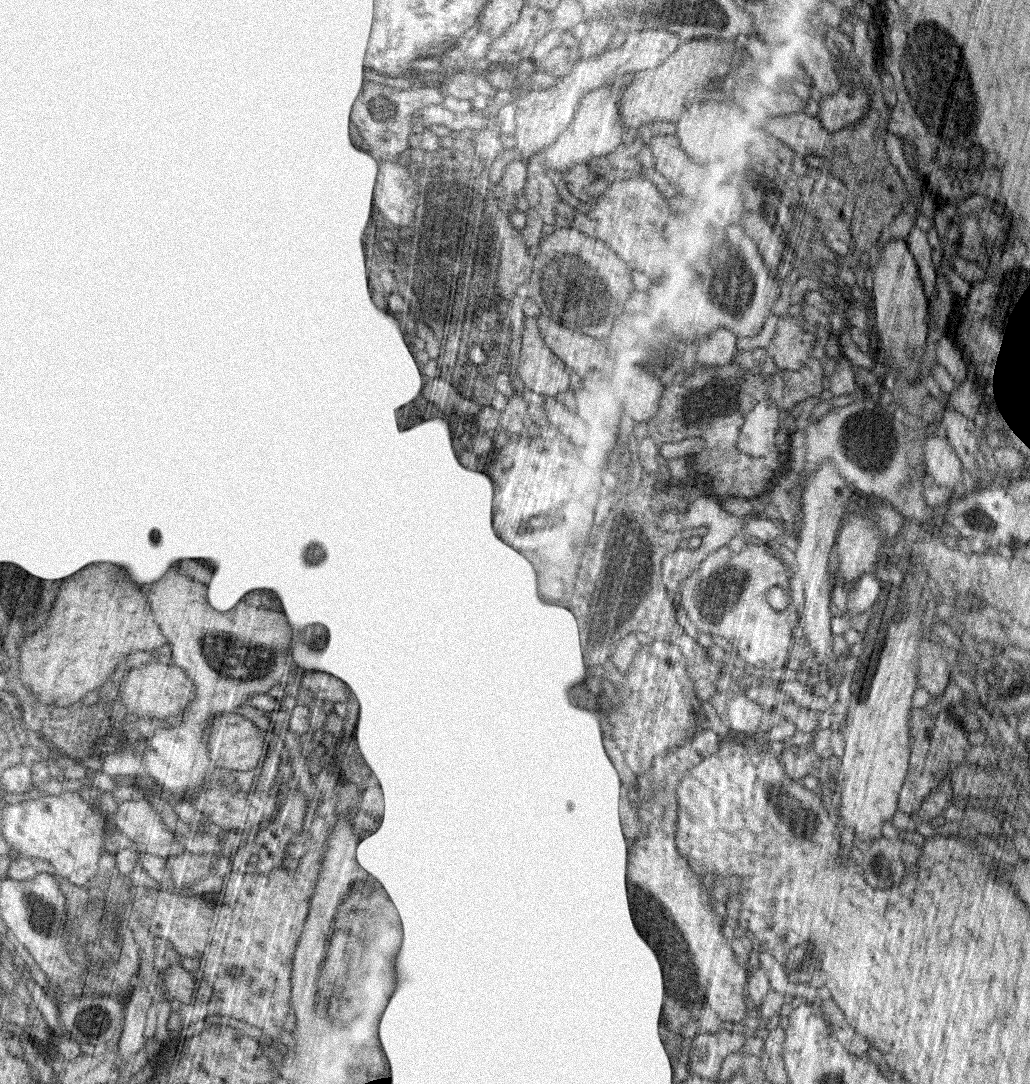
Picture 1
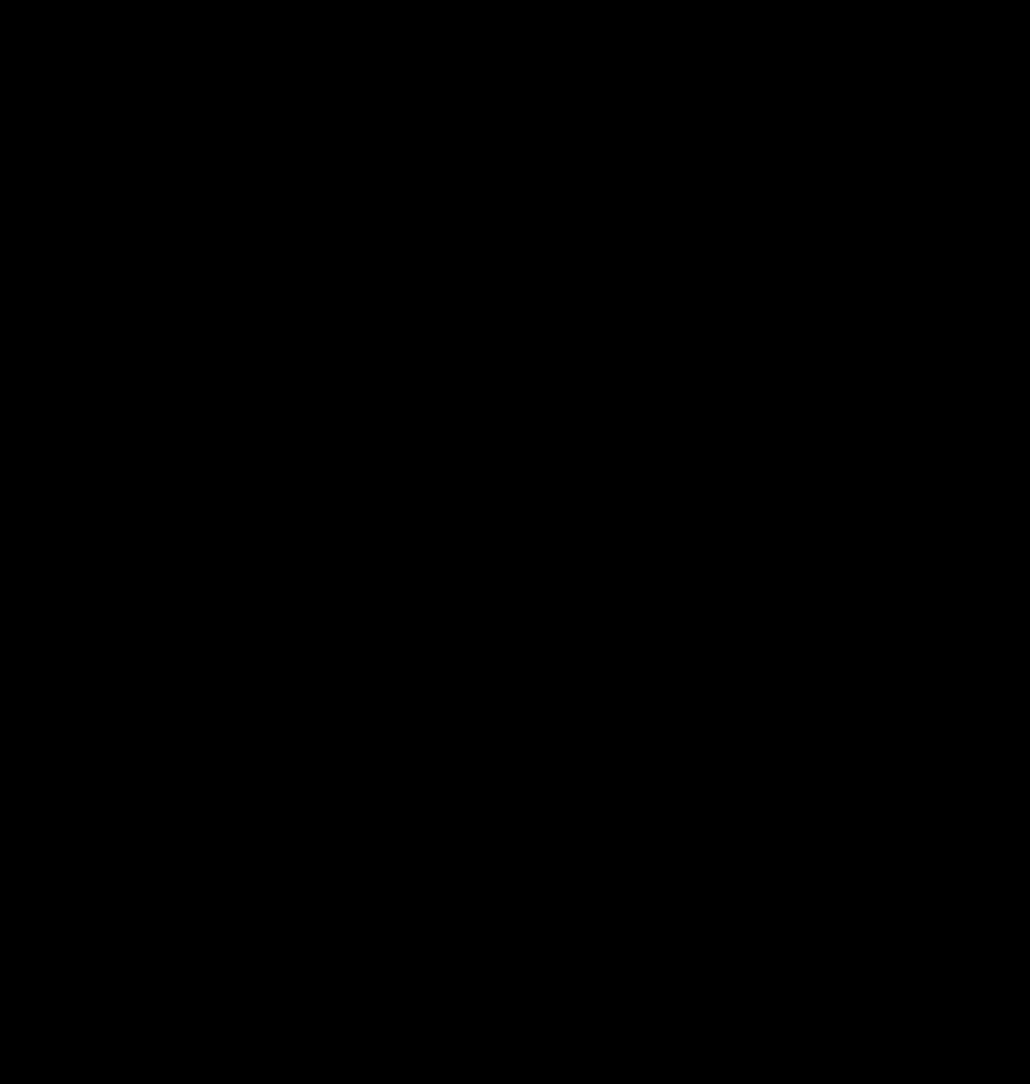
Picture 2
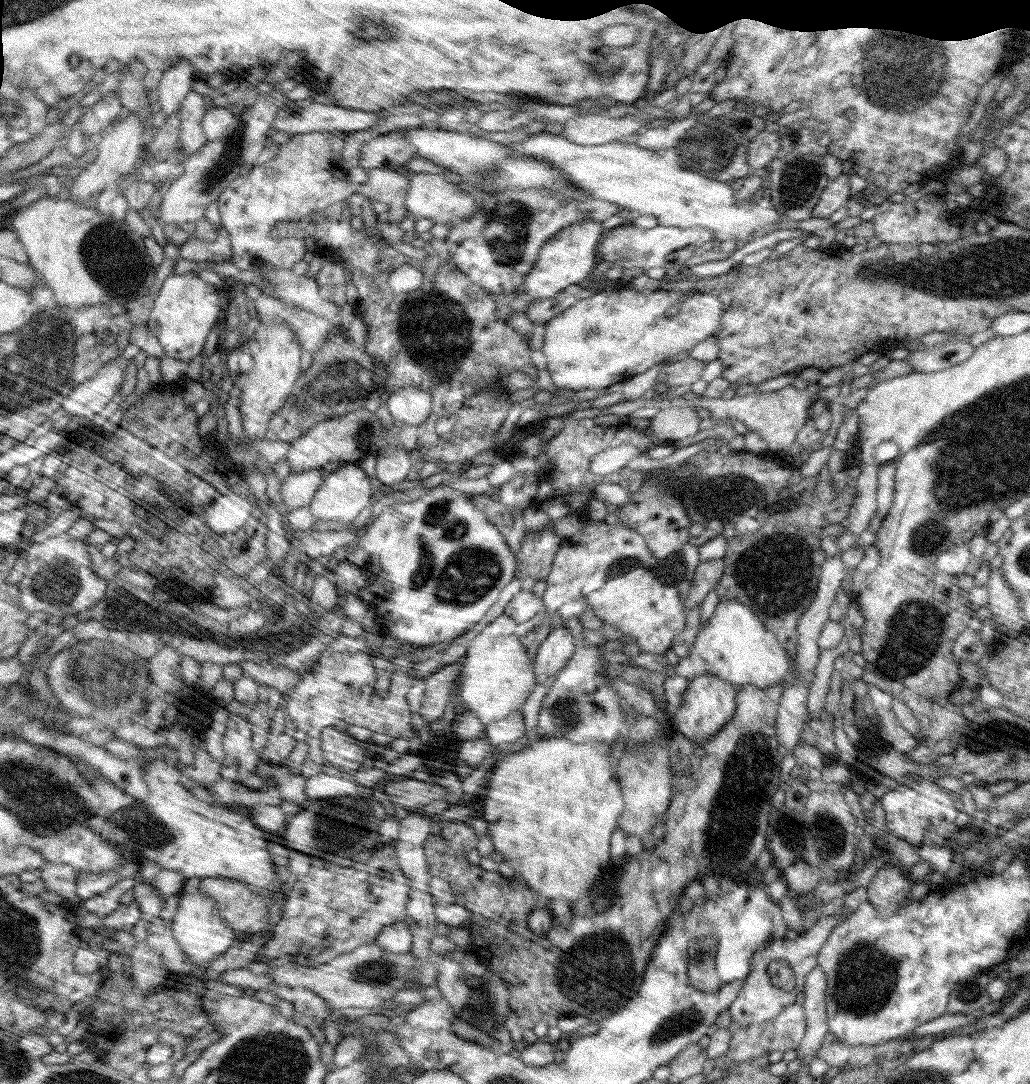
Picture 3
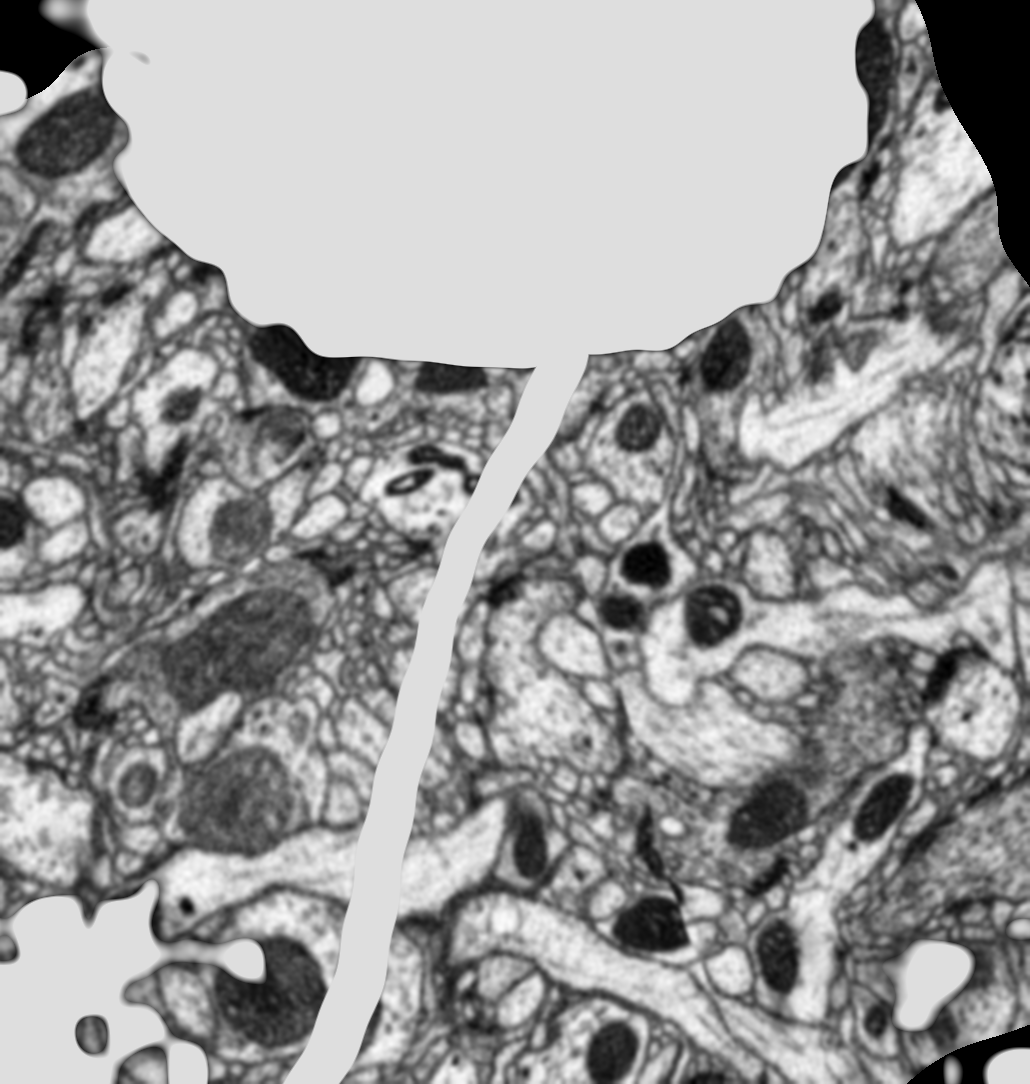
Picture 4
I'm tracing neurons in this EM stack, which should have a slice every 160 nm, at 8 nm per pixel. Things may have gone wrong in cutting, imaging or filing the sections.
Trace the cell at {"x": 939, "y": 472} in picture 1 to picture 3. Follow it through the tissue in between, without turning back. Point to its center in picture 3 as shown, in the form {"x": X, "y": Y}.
{"x": 598, "y": 130}

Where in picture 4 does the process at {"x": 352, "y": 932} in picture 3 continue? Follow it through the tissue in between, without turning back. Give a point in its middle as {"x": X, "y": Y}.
{"x": 583, "y": 867}

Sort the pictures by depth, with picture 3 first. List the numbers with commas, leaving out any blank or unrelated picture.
3, 4, 1

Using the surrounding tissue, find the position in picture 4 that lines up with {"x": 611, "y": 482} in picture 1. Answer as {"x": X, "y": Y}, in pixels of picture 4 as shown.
{"x": 411, "y": 414}

